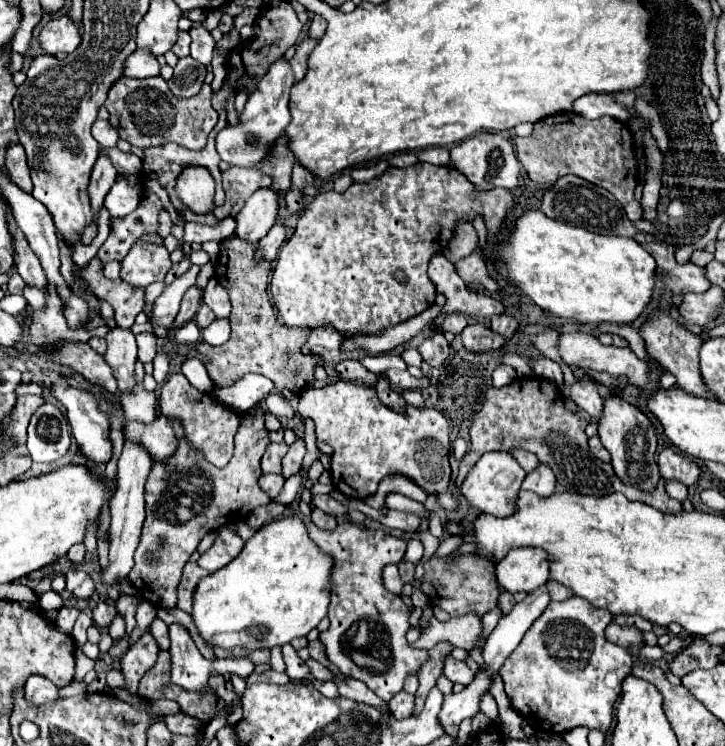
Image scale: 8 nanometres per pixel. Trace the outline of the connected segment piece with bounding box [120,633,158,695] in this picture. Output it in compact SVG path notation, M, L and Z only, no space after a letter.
M144 633L120 659L120 671L124 675L124 683L128 685L126 691L132 695L138 693L138 679L156 663L158 645L150 633Z

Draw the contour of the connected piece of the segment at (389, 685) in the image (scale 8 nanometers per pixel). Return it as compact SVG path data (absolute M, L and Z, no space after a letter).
M350 521L340 523L336 531L320 531L314 523L308 523L306 527L308 537L318 545L318 549L334 559L330 571L330 629L320 633L320 641L326 645L326 657L340 671L348 671L348 675L354 677L360 675L376 695L388 701L392 695L402 691L404 679L408 675L416 675L428 661L428 651L410 647L404 637L410 629L408 607L404 607L398 595L386 591L382 585L382 567L402 561L406 541L380 529L368 529Z

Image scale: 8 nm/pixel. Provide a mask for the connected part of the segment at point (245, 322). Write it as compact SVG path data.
M230 235L220 243L220 255L216 261L216 279L230 291L232 335L222 347L200 343L198 351L208 357L206 369L216 387L230 387L246 373L260 373L274 381L278 393L290 389L300 393L310 381L314 381L314 369L324 363L322 357L306 357L300 353L302 343L308 339L308 331L284 327L278 321L276 309L268 297L268 273L270 265L254 263L256 243L244 243L236 235Z

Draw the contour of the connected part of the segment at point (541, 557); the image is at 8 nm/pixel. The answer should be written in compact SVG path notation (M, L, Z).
M532 547L512 549L504 557L504 561L496 563L496 581L500 587L504 587L504 591L508 591L512 595L520 593L520 591L530 593L548 581L548 555L544 555L544 551L532 549Z

